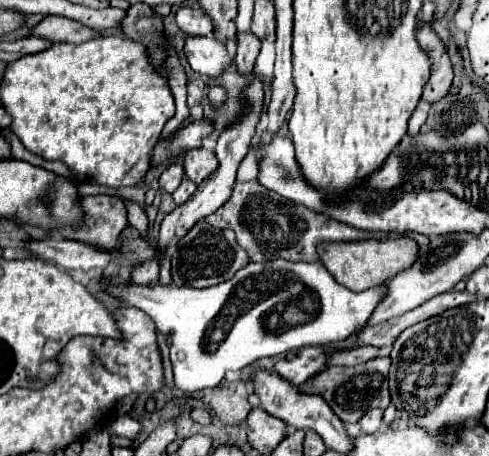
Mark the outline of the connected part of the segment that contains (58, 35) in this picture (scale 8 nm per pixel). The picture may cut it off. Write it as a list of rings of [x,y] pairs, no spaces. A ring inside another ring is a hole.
[[[46,16],[36,28],[36,36],[48,38],[50,42],[70,42],[70,44],[82,44],[86,40],[92,40],[100,36],[100,30],[92,30],[76,20],[64,18],[64,16]]]

